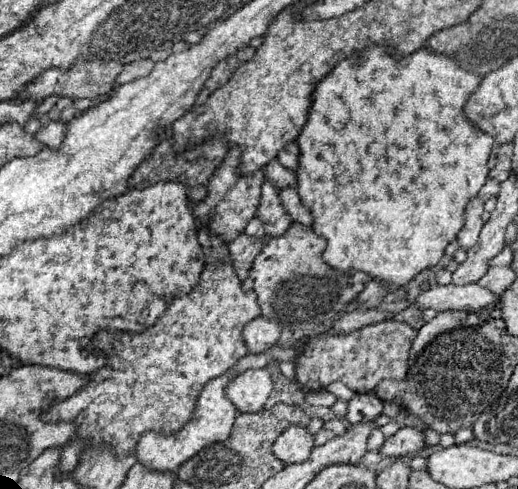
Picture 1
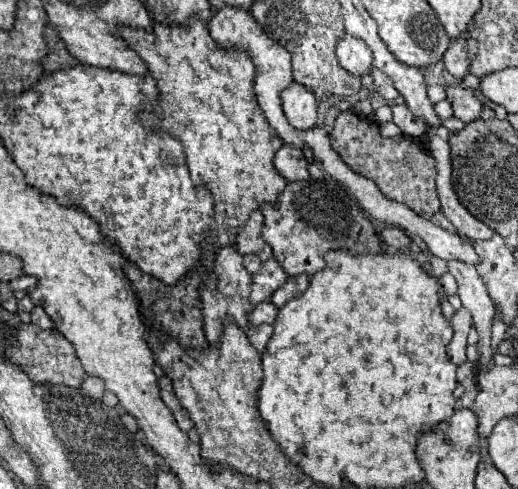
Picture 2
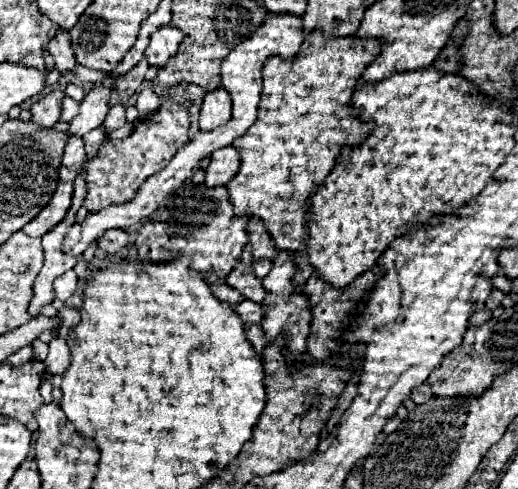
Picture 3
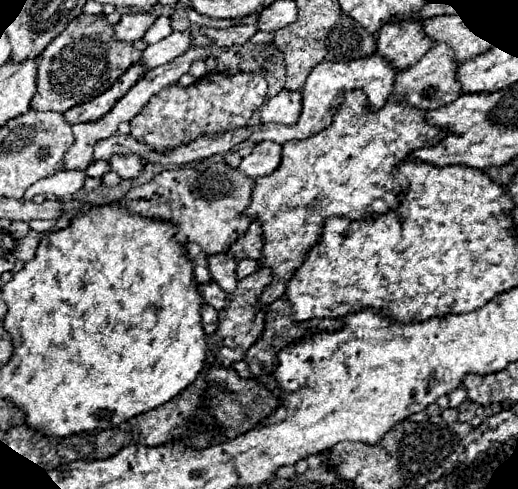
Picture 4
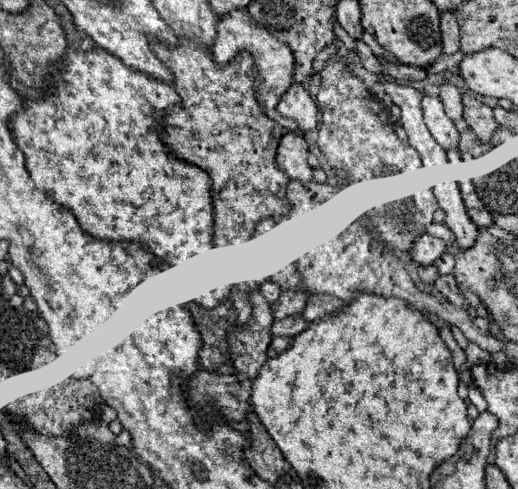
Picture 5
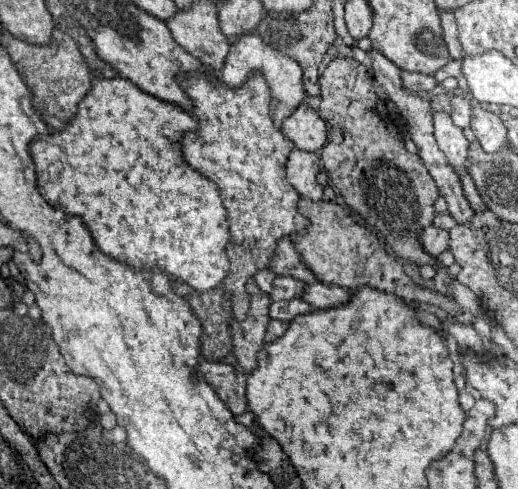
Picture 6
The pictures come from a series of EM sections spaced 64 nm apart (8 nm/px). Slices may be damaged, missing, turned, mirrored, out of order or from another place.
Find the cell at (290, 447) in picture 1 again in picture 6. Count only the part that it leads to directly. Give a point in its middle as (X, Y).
(359, 19)

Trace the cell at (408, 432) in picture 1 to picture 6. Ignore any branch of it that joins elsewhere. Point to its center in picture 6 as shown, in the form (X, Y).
(488, 127)

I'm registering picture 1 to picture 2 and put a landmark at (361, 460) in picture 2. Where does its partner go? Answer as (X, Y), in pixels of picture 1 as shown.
(420, 70)

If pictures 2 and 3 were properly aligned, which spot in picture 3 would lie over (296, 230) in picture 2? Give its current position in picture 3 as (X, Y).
(221, 230)

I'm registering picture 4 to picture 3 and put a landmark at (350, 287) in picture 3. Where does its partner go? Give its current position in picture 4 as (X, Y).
(317, 327)

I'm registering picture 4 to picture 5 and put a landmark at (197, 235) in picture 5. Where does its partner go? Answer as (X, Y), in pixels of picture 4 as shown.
(302, 276)

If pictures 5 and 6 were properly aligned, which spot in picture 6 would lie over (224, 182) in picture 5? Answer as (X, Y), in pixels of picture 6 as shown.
(231, 195)

